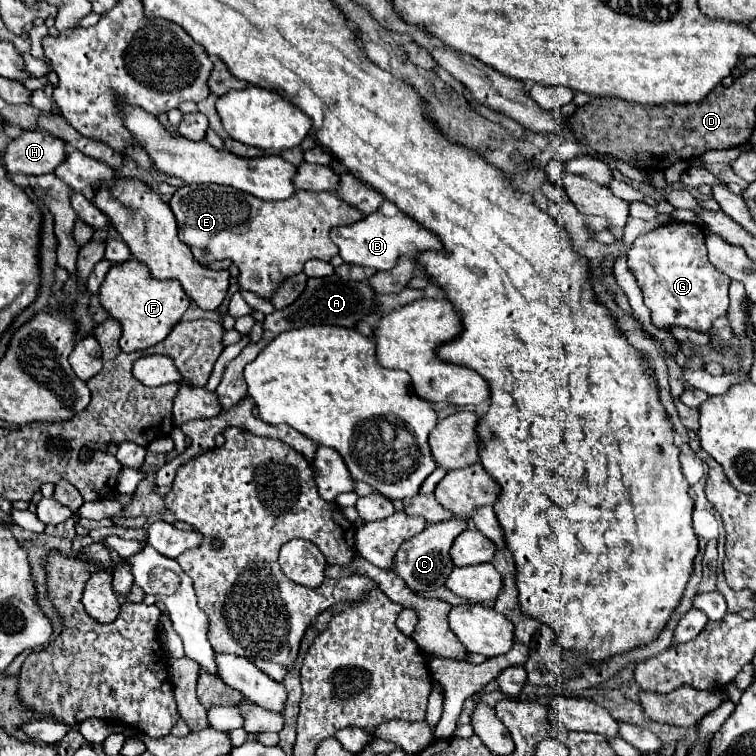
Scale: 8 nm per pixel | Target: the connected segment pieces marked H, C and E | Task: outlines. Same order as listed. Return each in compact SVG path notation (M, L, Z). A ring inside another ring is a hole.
M23 131L7 145L3 163L9 175L43 175L61 165L65 155L63 141L45 131Z
M449 519L443 523L435 523L435 525L427 525L419 535L415 535L413 539L405 541L399 551L395 553L395 561L393 561L393 573L397 577L401 577L405 581L405 585L413 591L413 593L425 593L431 589L437 589L441 585L445 585L447 575L453 569L453 561L449 557L449 549L455 541L455 537L459 533L463 533L467 529L467 523L461 519Z
M215 183L213 185L183 185L173 193L169 205L177 219L179 239L193 251L193 257L203 267L209 267L213 261L231 259L233 265L237 265L239 269L239 277L237 277L239 287L253 291L265 299L271 299L271 293L287 277L301 273L305 261L309 259L329 261L333 255L337 255L337 245L333 245L329 239L329 229L333 225L351 225L363 217L357 209L337 199L335 193L331 191L321 191L321 193L297 191L285 201L263 201L253 195L239 193L237 189L215 185Z

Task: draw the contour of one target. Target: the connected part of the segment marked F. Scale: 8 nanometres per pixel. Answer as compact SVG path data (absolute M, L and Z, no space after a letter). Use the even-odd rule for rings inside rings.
M131 259L125 263L115 263L101 289L99 289L101 307L109 313L109 317L121 323L121 339L119 347L125 353L145 351L167 337L175 323L179 323L181 315L189 307L189 297L181 289L179 281L159 281L155 279L143 261Z

